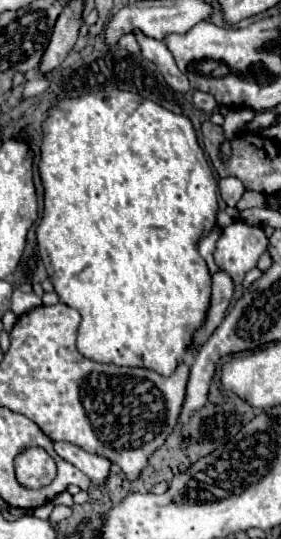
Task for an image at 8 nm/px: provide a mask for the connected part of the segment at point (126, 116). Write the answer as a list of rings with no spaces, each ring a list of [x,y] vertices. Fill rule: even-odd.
[[[110,86],[97,94],[83,94],[77,98],[59,100],[55,106],[49,108],[49,114],[43,120],[41,128],[43,128],[43,140],[41,140],[39,176],[45,194],[43,194],[43,218],[41,224],[37,226],[37,248],[49,274],[49,280],[53,282],[55,292],[59,294],[59,300],[81,314],[79,336],[77,336],[79,352],[95,362],[117,364],[117,366],[141,366],[155,370],[163,376],[169,376],[187,354],[187,346],[191,344],[193,332],[203,324],[211,298],[211,274],[207,270],[205,260],[199,256],[197,246],[199,240],[207,236],[215,226],[217,182],[197,142],[197,134],[193,130],[191,120],[185,116],[177,116],[147,98],[141,98],[139,94]]]

